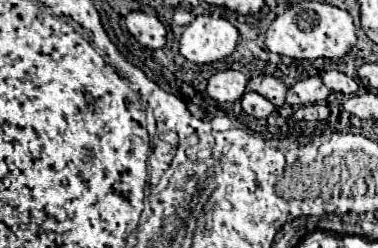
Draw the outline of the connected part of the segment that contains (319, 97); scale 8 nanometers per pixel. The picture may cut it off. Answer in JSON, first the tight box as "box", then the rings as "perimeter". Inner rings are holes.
{"box":[286,76,330,106],"perimeter":[[[320,76],[314,78],[304,78],[300,82],[296,82],[288,94],[286,94],[286,104],[290,106],[302,106],[302,104],[316,104],[326,100],[326,96],[330,94],[330,90],[324,86]]]}

